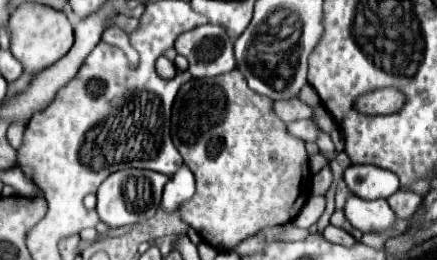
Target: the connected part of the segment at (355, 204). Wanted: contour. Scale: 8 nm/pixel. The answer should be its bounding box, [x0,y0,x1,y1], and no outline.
[345,195,395,233]

